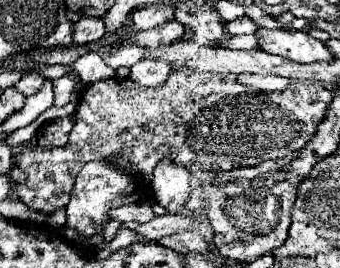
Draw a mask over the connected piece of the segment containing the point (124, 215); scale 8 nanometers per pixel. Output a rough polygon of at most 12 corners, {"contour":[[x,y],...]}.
{"contour":[[120,206],[110,210],[118,222],[144,224],[156,218],[152,206]]}

